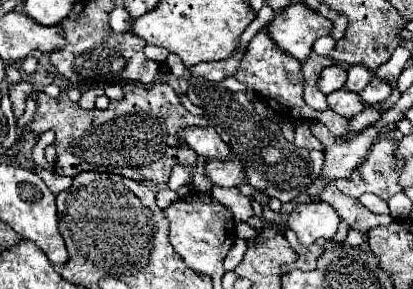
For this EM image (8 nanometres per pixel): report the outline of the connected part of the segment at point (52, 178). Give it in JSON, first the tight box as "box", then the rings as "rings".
{"box":[35,167,73,195],"rings":[[[37,167],[35,173],[41,175],[41,179],[45,179],[47,187],[49,187],[55,195],[61,193],[61,191],[65,191],[65,189],[69,189],[71,183],[73,183],[73,177],[61,177],[61,175],[55,175],[53,171],[45,171],[45,169],[41,169],[41,167]]]}

